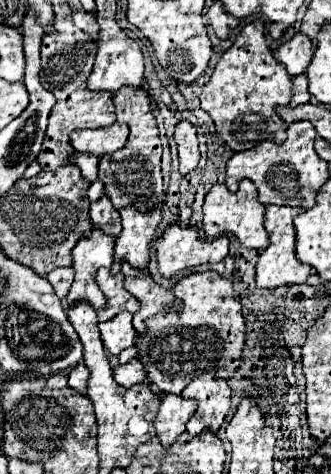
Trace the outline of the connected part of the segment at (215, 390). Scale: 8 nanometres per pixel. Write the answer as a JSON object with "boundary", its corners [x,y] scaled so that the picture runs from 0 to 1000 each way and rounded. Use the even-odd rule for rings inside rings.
{"boundary":[[[625,783],[589,795],[547,833],[589,842],[601,854],[595,871],[565,892],[565,914],[601,918],[613,905],[656,914],[698,859],[698,821],[686,804],[662,800],[644,783]]]}

